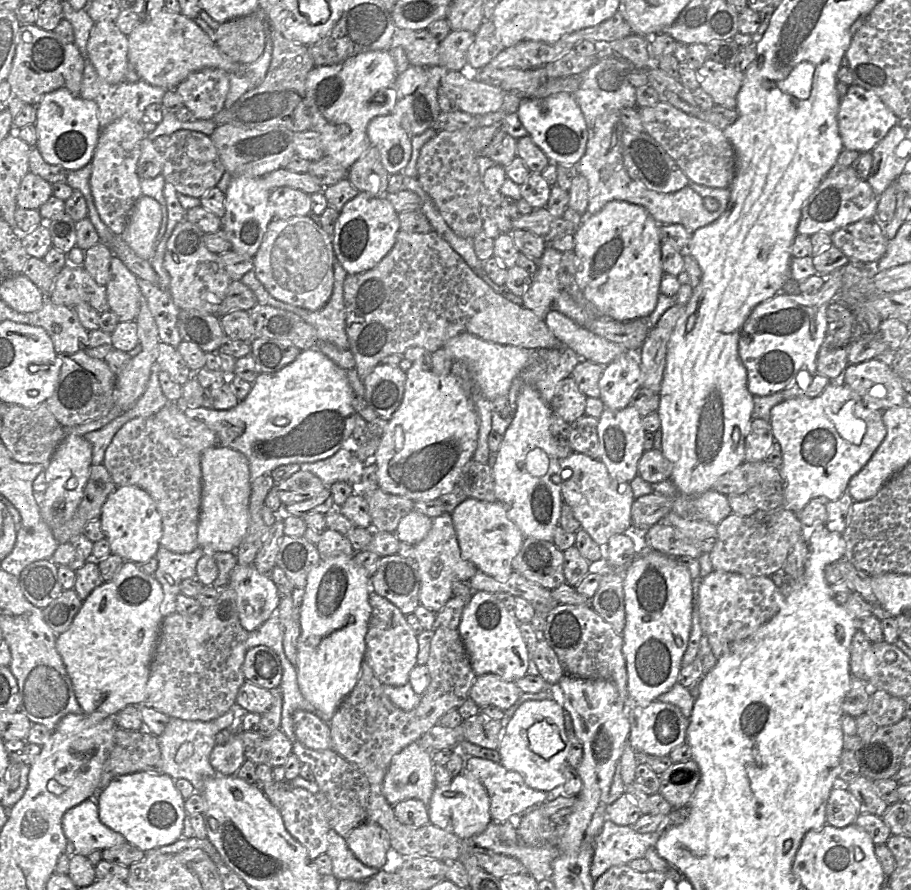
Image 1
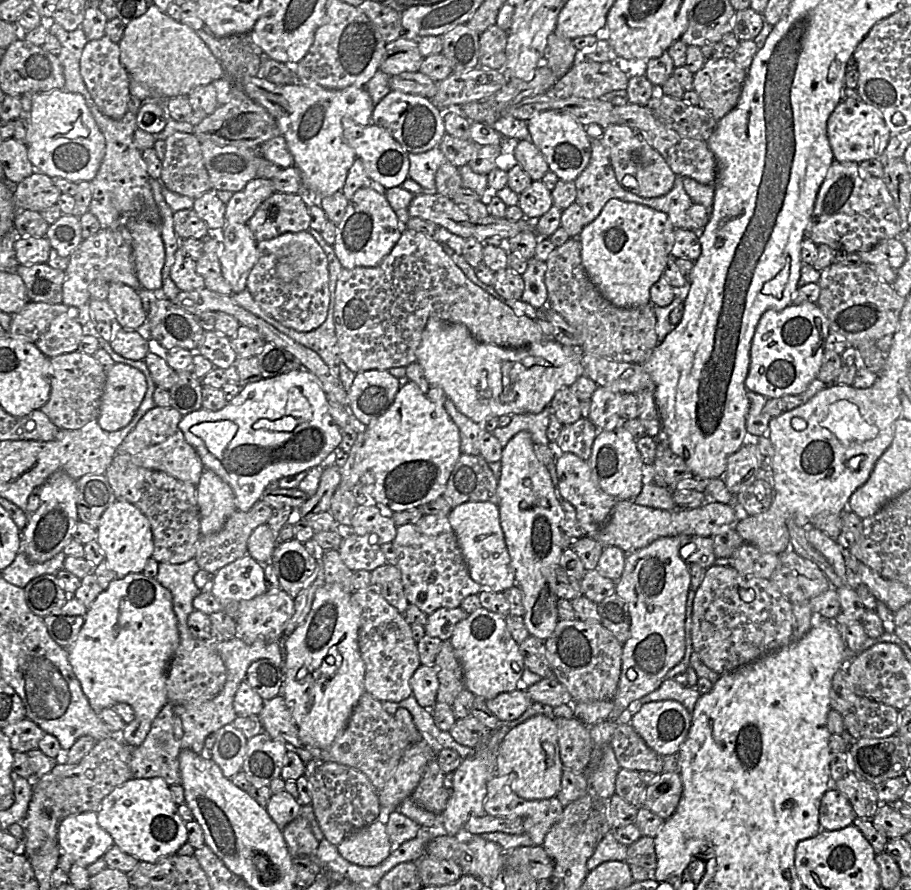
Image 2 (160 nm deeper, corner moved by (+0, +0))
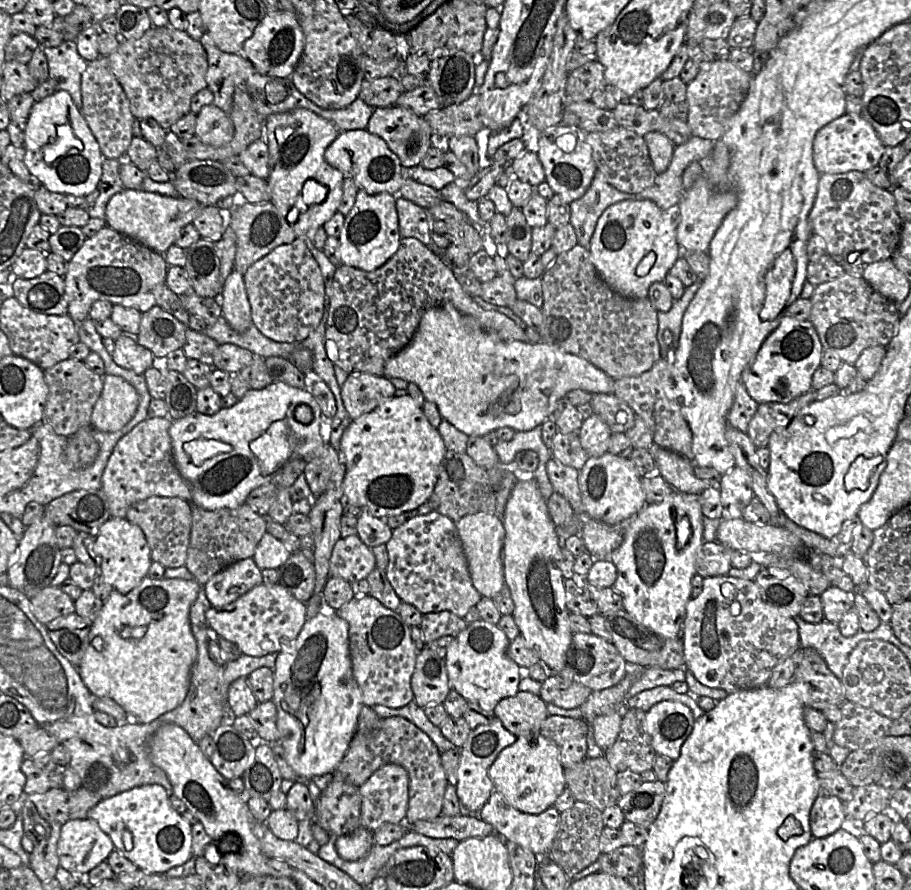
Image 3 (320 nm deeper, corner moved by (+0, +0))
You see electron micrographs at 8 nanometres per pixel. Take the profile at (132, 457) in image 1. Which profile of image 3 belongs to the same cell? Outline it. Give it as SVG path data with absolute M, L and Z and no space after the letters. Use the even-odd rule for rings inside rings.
M151 496L131 505L125 518L143 530L153 561L166 568L179 568L185 565L187 559L192 510L192 503L180 497Z

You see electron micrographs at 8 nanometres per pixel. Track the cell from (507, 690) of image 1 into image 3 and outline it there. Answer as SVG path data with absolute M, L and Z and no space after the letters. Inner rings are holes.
M520 690L515 696L500 700L493 714L510 733L525 736L530 742L537 740L542 723L549 715L546 703L538 695Z

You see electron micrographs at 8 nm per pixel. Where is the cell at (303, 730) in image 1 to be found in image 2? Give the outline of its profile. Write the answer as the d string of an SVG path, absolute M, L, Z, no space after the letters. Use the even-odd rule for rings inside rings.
M278 695L264 702L263 708L257 715L263 730L275 739L281 739L287 744L303 747L299 738L297 724L288 709L283 696Z

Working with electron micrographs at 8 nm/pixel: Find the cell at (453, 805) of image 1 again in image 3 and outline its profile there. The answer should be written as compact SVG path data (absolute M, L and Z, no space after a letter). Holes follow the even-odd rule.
M494 717L487 725L481 725L472 730L460 748L460 759L457 769L456 794L460 804L473 814L478 814L489 799L494 784L489 776L489 768L498 754L506 747L512 745L517 737L510 733L500 719Z

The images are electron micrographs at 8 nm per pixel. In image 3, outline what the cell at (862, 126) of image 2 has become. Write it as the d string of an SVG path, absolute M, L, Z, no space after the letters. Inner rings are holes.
M845 113L820 128L813 141L813 162L820 174L866 172L879 164L885 145L862 115Z

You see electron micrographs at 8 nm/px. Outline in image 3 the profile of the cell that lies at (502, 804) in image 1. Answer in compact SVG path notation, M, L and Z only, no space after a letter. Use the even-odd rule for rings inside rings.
M493 790L479 811L479 817L491 824L494 830L504 835L508 841L514 842L524 849L529 849L539 857L548 856L558 830L560 812L551 806L540 814L524 813L512 807L500 792Z

